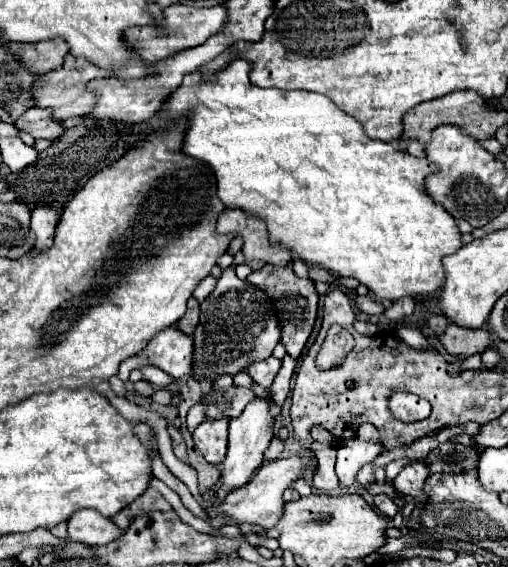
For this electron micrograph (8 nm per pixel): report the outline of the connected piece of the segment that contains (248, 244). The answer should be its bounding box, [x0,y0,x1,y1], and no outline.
[218,208,294,266]

